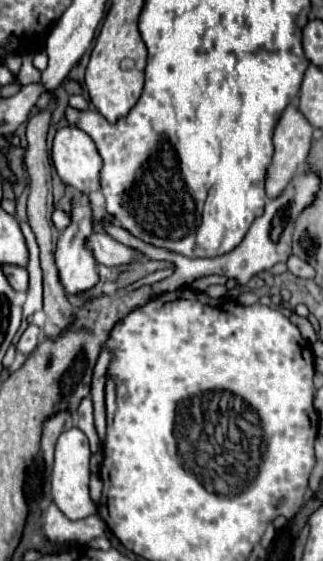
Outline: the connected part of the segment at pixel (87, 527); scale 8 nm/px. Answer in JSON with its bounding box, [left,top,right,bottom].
[43,503,105,543]

